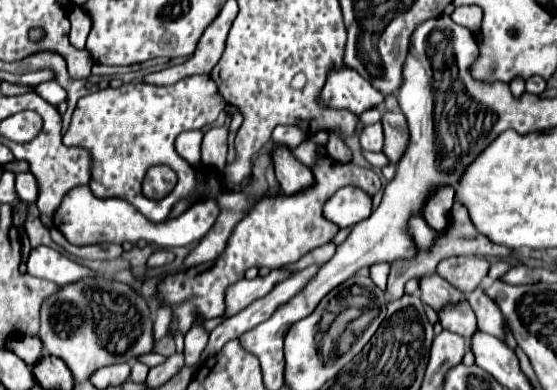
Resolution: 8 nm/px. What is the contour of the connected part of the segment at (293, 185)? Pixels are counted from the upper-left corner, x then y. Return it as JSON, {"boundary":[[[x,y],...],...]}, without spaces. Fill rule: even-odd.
{"boundary":[[[275,145],[271,151],[275,177],[279,181],[279,187],[285,195],[293,195],[301,189],[307,189],[313,183],[313,173],[309,167],[299,163],[291,149],[285,145]]]}

